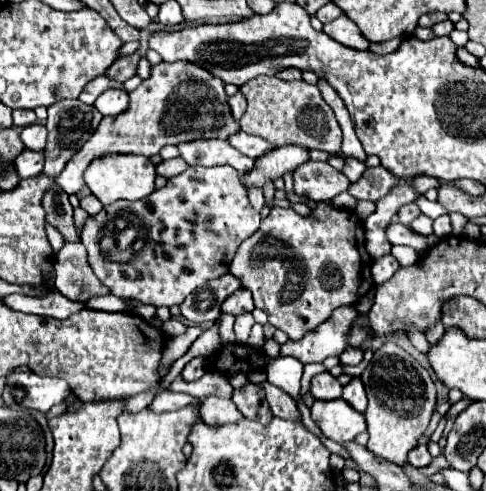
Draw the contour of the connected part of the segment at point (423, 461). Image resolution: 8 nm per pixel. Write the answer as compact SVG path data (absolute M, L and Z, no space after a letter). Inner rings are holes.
M419 443L415 449L409 451L407 459L409 459L409 463L413 467L425 467L425 465L429 465L431 463L431 455L427 451L427 445L425 443Z

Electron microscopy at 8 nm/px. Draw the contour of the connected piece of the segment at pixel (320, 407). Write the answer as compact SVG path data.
M345 399L315 401L311 407L311 419L321 427L323 435L331 441L353 441L359 433L367 431L363 413L355 411Z

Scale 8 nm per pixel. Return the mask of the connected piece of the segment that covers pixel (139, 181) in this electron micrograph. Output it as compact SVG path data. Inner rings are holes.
M111 153L105 157L97 157L89 163L89 167L83 173L83 179L91 193L103 203L115 203L117 199L129 199L137 201L155 191L155 165L143 157L143 155L119 155Z

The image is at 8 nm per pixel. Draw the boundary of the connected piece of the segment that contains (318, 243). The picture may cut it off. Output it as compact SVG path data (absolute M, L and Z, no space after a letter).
M319 203L313 217L301 217L291 207L273 207L271 213L261 221L259 231L239 245L229 271L241 279L245 289L253 293L255 307L267 313L269 323L285 331L289 339L297 339L305 331L311 331L315 325L323 323L335 307L357 303L373 287L369 271L371 259L367 257L363 241L363 225L349 211Z

